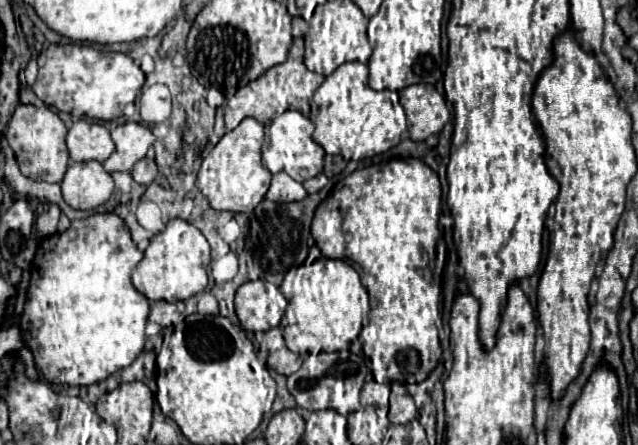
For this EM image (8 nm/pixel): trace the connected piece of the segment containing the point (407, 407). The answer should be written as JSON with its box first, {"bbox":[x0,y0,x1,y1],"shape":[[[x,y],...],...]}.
{"bbox":[389,383,417,423],"shape":[[[391,383],[389,397],[389,421],[391,423],[409,423],[417,415],[417,407],[413,397],[407,393],[403,383]]]}

